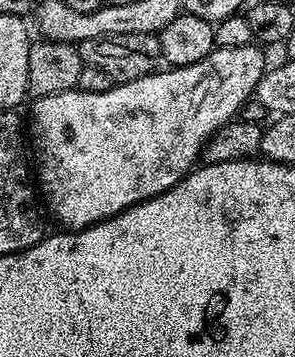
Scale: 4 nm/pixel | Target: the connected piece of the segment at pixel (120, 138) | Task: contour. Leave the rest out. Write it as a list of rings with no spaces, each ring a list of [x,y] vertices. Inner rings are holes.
[[[251,42],[248,46],[236,46],[235,48],[224,48],[215,50],[208,54],[208,58],[200,58],[200,62],[192,62],[192,66],[183,68],[170,68],[169,70],[159,70],[151,72],[149,76],[141,76],[135,80],[129,80],[127,84],[115,83],[114,87],[92,94],[91,92],[61,92],[55,96],[40,96],[33,102],[34,109],[30,112],[28,128],[34,131],[32,136],[32,156],[38,159],[36,164],[36,184],[40,189],[40,196],[46,199],[46,204],[50,207],[50,212],[59,220],[61,227],[66,230],[77,230],[79,228],[90,228],[93,224],[98,224],[102,220],[112,218],[120,214],[126,208],[134,204],[139,204],[145,200],[150,200],[154,196],[159,196],[161,192],[166,192],[176,182],[180,182],[190,172],[193,172],[199,163],[202,155],[202,147],[220,130],[225,124],[229,124],[246,107],[248,101],[255,95],[257,83],[260,82],[268,69],[266,56],[263,49],[257,43]]]

